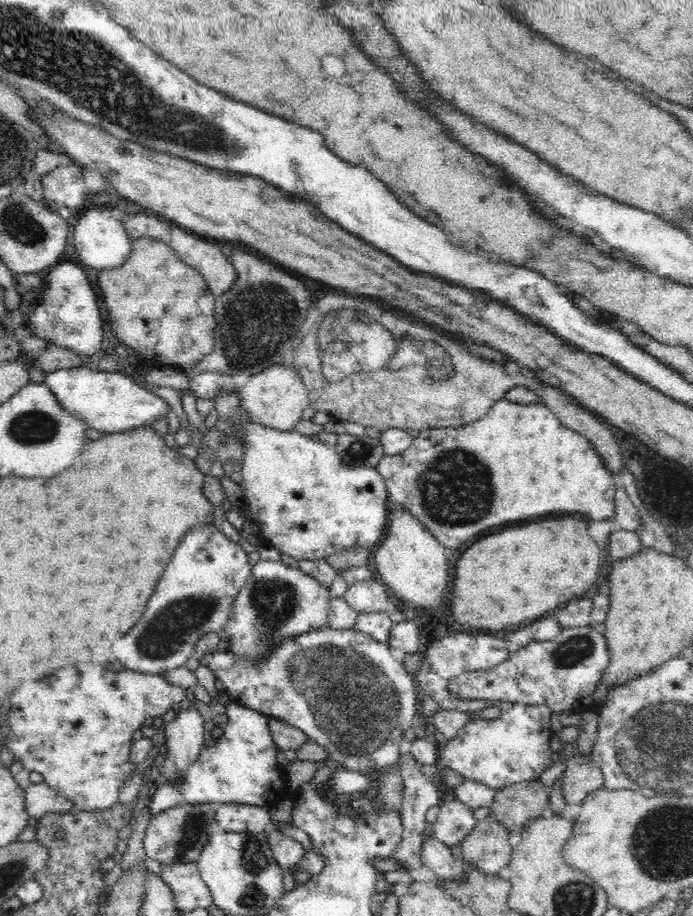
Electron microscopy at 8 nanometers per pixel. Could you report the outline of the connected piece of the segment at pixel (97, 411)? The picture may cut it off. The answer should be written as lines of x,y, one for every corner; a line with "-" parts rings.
86,364
78,368
63,368
48,372
44,384
50,388
58,403
68,413
84,419
89,428
105,434
152,426
152,423
160,420
162,416
166,417
168,412
169,405
164,399
137,384
124,373
102,370
94,372

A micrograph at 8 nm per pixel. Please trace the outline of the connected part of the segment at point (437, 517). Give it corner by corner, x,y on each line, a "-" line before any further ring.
506,398
497,401
484,418
458,427
421,430
418,437
413,438
412,444
404,452
395,455
385,454
375,469
386,483
391,506
402,505
402,507
406,507
416,519
420,520
420,523
424,524
426,529
436,536
444,548
460,548
466,542
472,542
474,538
486,534
494,526
500,526
506,522
518,522
518,520
526,520
526,518
536,518
536,516
546,516
552,512
580,512
577,515
588,516
588,518
598,521
607,521
610,517
615,516
615,492
617,488
614,474
604,466
604,460
600,458
599,454
596,454
593,446
583,434
564,428
560,424
560,420
542,403
519,404

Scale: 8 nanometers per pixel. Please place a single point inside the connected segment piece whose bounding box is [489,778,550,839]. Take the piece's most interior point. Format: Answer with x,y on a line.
514,805

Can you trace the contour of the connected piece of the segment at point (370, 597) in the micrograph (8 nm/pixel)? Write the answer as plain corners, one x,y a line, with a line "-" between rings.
374,577
349,586
344,598
358,613
381,612
389,601
383,582

